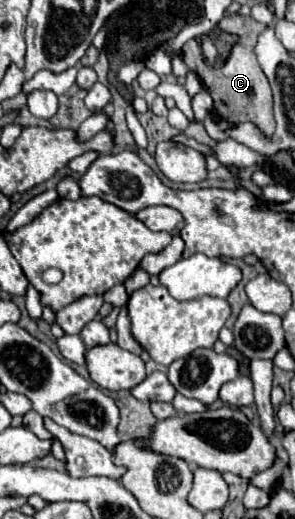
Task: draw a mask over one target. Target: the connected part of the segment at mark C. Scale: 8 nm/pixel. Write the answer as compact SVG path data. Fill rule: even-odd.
M253 18L247 20L247 36L239 38L239 42L233 46L229 60L225 62L225 66L221 68L213 68L205 62L201 46L197 40L187 40L183 44L181 50L181 58L185 60L185 64L189 66L189 70L193 70L195 74L199 74L205 82L205 86L209 88L209 94L213 100L221 102L219 106L213 106L215 114L219 118L225 118L225 112L231 112L233 116L245 116L245 118L225 118L231 126L237 126L241 122L253 122L267 138L273 136L275 132L275 120L273 120L273 98L271 98L271 88L267 78L263 76L263 70L255 58L255 44L257 44L257 36L265 26L261 26L259 22L255 22Z

